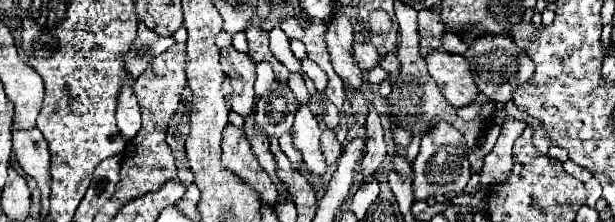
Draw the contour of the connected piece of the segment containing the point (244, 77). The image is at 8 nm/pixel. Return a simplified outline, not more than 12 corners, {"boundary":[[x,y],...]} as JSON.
{"boundary":[[234,47],[220,49],[220,63],[232,81],[228,99],[242,117],[254,109],[256,65]]}

